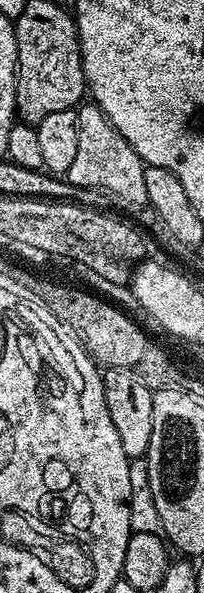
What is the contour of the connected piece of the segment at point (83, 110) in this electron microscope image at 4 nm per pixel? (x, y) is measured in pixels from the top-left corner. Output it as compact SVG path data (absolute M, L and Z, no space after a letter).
M86 102L77 109L78 141L76 158L64 173L70 188L98 188L113 196L119 205L143 208L148 205L148 190L144 187L147 165L128 146L128 142L110 125L110 119L98 109L97 104Z

